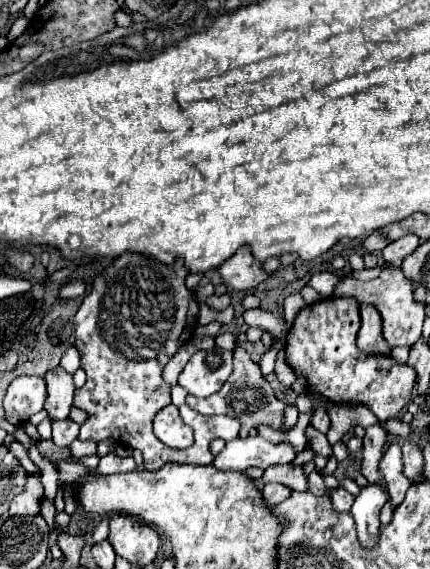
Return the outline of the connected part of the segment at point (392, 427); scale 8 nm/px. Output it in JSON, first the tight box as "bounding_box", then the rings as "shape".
{"bounding_box":[384,420,414,438],"shape":[[[390,420],[390,422],[386,422],[384,428],[386,428],[388,434],[400,436],[400,438],[412,438],[412,434],[414,434],[410,424],[402,424],[402,422],[398,422],[398,420]]]}

